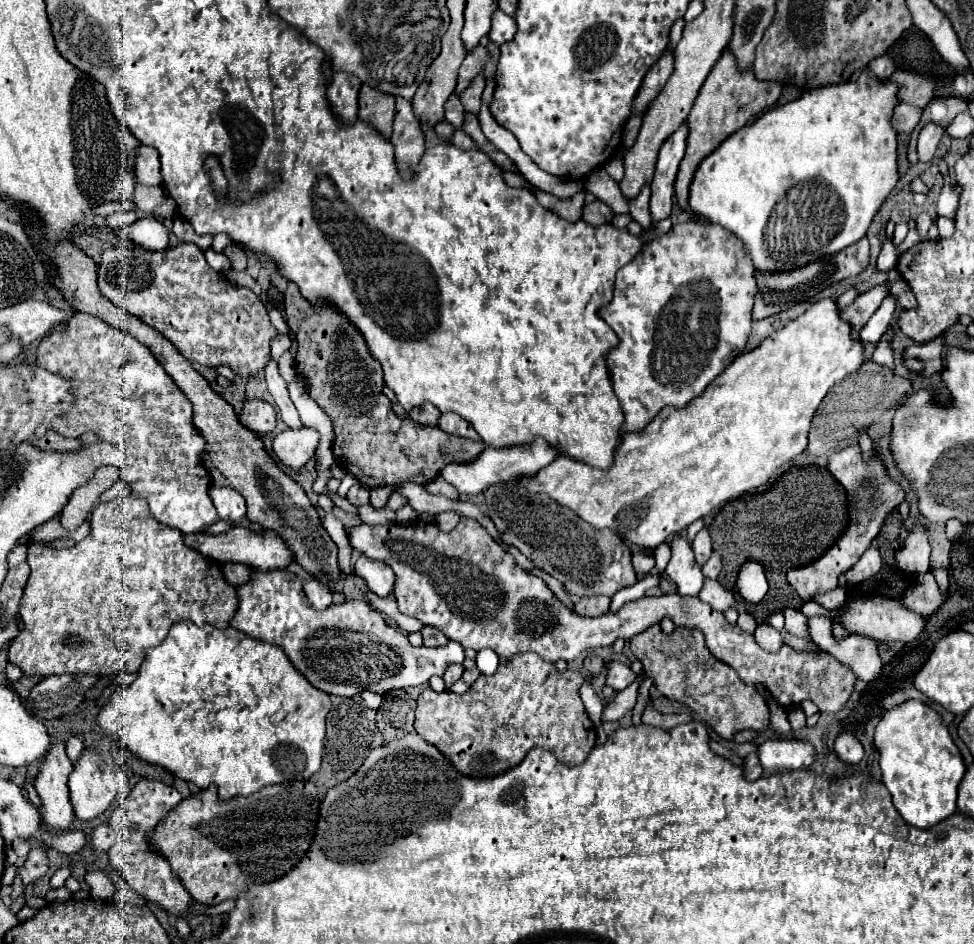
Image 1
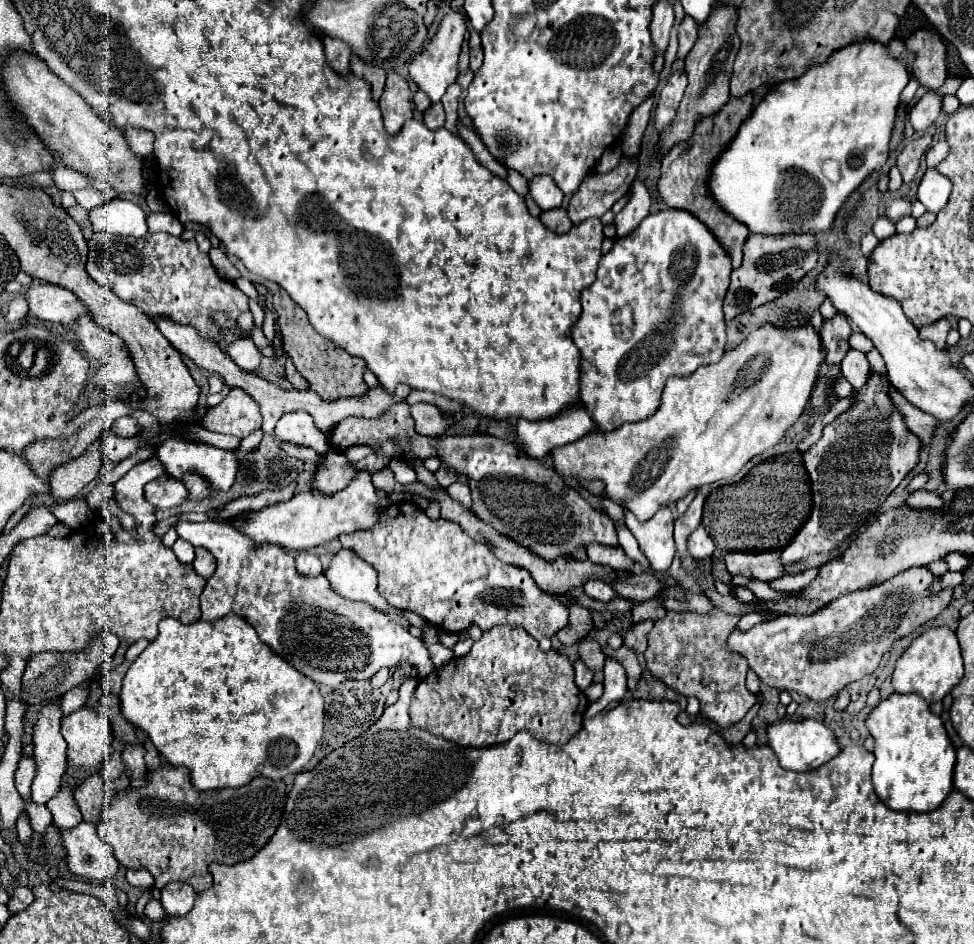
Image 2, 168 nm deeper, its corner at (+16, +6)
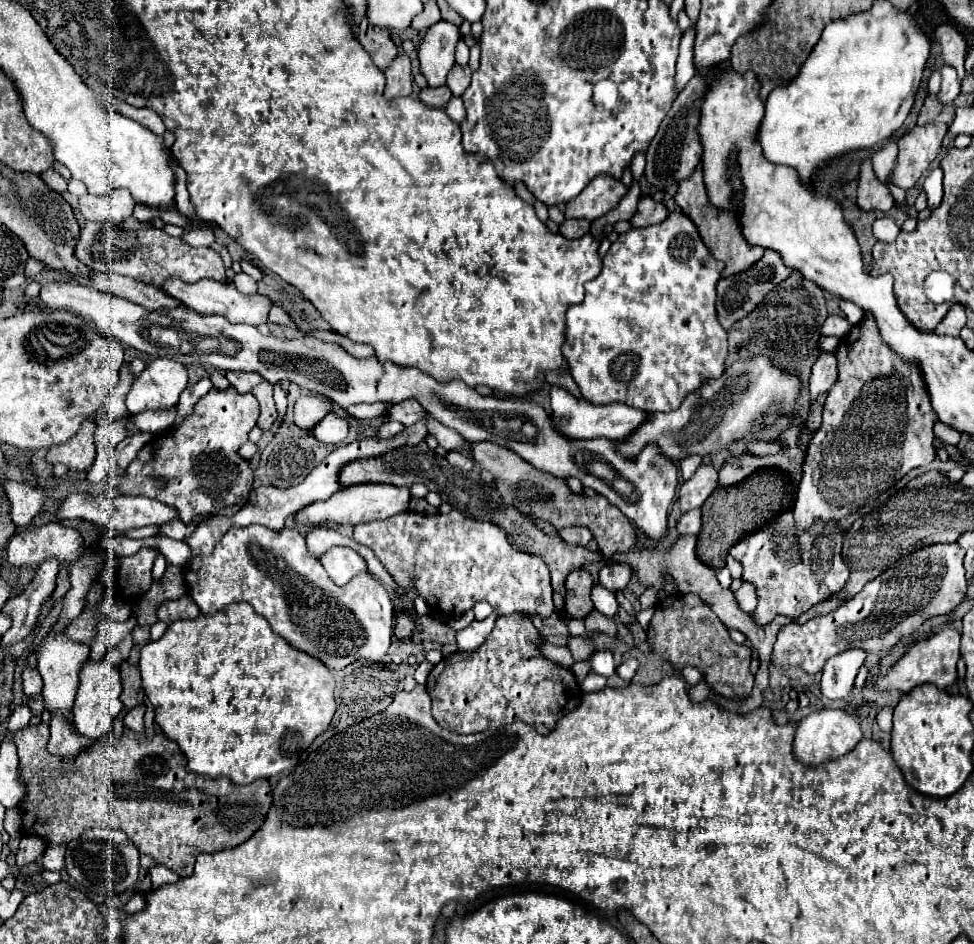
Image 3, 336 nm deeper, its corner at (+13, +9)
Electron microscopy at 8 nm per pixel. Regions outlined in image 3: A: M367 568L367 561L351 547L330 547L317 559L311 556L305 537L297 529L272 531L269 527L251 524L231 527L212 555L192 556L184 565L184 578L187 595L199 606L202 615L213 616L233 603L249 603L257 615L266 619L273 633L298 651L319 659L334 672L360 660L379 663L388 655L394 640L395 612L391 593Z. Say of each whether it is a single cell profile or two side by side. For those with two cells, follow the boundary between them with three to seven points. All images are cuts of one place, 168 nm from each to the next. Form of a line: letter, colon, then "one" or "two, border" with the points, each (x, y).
A: two, border (320, 559), (324, 571), (337, 585), (345, 584), (353, 576), (365, 571), (367, 572)

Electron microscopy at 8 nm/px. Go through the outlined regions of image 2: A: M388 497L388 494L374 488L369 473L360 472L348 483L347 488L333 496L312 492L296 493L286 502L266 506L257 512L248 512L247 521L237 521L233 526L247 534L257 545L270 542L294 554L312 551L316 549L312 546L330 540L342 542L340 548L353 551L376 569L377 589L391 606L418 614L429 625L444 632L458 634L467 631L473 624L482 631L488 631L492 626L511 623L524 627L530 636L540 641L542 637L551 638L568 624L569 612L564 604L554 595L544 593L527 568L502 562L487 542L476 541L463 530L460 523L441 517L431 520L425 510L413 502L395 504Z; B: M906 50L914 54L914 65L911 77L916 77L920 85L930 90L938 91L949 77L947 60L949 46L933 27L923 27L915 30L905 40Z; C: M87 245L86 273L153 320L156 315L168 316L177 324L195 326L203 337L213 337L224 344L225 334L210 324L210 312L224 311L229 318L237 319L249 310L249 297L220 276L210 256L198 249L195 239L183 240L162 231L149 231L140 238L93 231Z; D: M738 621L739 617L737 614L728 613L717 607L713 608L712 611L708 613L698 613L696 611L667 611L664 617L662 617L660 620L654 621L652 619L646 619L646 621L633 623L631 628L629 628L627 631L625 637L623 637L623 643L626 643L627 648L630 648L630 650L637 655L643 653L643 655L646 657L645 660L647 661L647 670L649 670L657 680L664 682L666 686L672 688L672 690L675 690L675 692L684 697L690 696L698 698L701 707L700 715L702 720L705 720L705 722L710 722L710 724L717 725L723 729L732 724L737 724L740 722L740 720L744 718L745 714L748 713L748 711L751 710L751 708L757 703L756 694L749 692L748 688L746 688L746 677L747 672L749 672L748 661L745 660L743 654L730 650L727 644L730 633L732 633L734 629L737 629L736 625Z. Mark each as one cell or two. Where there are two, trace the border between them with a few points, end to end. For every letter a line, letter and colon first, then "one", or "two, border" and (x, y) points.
A: two, border (391, 504), (368, 529), (343, 533), (337, 540)
B: one
C: one
D: two, border (654, 621), (647, 633), (646, 647), (643, 652)

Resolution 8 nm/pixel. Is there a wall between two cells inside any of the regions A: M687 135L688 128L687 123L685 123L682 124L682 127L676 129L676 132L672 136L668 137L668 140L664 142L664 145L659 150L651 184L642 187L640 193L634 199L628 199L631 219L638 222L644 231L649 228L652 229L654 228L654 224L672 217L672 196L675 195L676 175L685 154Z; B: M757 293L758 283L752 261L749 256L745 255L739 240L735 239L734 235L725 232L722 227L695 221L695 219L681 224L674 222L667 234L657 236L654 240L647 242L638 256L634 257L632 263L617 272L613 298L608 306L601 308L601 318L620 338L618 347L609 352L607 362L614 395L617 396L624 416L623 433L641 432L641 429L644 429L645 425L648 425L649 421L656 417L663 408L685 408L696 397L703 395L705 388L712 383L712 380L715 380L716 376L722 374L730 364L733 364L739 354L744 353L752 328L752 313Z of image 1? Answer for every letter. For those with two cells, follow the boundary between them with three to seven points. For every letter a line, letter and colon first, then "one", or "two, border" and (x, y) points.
A: two, border (649, 185), (648, 206), (649, 227)
B: one

